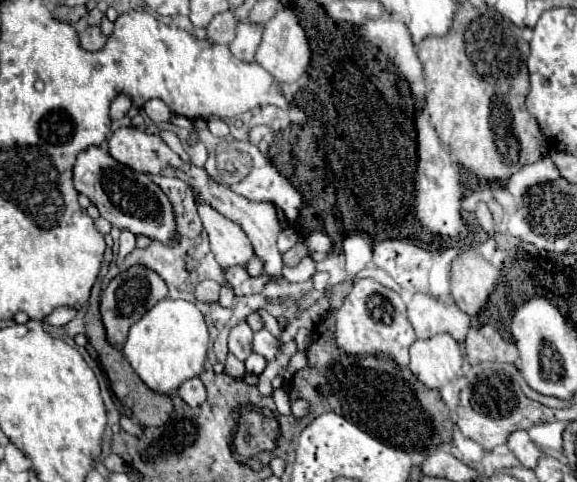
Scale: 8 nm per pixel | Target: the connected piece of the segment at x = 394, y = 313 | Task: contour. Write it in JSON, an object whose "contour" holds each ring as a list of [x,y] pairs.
{"contour":[[[358,279],[336,313],[336,343],[350,355],[385,355],[398,365],[408,365],[408,347],[416,341],[414,329],[406,319],[402,297],[374,279]]]}

